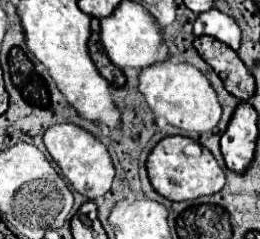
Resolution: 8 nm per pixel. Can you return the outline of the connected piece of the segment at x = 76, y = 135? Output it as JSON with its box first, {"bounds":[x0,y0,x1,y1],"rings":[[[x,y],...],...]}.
{"bounds":[44,124,114,200],"rings":[[[54,124],[44,132],[44,146],[52,156],[52,160],[60,166],[62,174],[76,188],[76,192],[94,200],[110,190],[114,180],[114,166],[106,146],[100,140],[96,140],[92,134],[74,124]]]}

